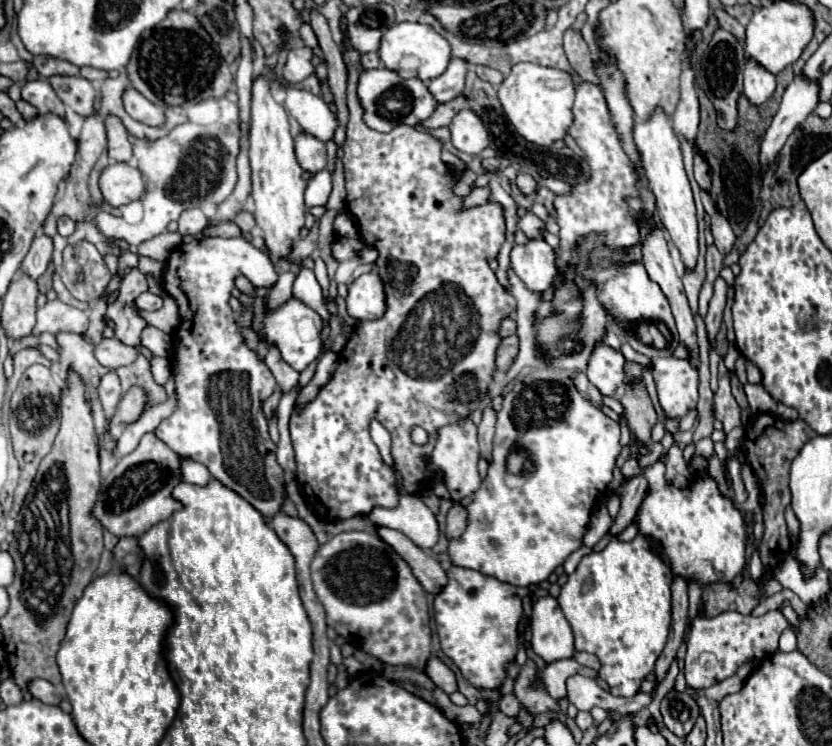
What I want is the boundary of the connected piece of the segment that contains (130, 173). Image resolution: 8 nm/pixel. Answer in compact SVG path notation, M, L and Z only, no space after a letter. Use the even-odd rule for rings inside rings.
M110 164L100 174L100 190L104 202L110 206L122 206L138 200L144 192L144 180L140 172L128 164Z

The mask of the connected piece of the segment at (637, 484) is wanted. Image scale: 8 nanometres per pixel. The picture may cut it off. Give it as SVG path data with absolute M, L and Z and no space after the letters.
M636 476L622 486L622 506L620 506L620 512L610 526L612 536L618 536L626 526L630 526L634 522L636 512L644 500L646 488L648 488L648 482L642 476Z

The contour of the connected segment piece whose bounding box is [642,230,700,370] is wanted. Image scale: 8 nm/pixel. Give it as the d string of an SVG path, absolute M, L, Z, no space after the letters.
M652 230L652 234L648 236L648 240L642 244L642 254L644 254L644 266L648 270L648 276L662 288L664 296L668 298L670 306L672 306L672 312L674 312L674 318L676 318L676 326L678 326L678 334L680 334L680 342L682 346L688 350L690 358L690 366L694 370L698 370L700 366L700 354L698 354L698 342L696 342L696 328L694 328L694 316L690 312L690 306L688 306L688 300L686 300L686 294L684 294L684 288L682 288L682 280L678 276L678 272L674 270L672 266L672 260L670 260L670 254L668 254L668 244L664 240L664 234L660 230Z

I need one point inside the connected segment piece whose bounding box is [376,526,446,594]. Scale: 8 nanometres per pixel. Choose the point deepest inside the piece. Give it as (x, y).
(426, 568)

